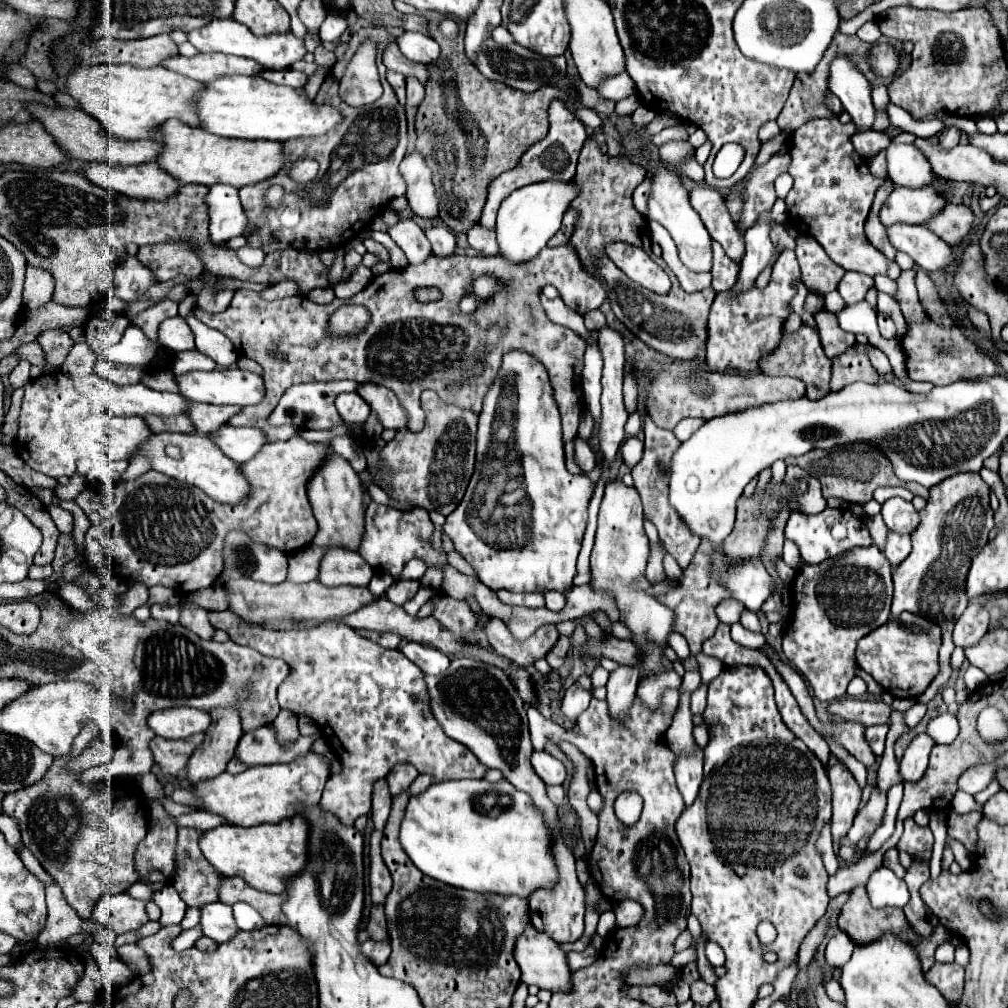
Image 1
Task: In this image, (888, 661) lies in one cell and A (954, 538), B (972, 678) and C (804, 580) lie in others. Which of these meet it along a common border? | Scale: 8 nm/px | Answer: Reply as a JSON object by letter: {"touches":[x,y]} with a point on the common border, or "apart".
{"A":{"touches":[940,643]},"B":"apart","C":{"touches":[862,637]}}

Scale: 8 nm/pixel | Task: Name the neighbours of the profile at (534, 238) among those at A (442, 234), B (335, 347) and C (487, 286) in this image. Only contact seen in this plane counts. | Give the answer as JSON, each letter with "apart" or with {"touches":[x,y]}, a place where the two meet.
{"A":"apart","B":{"touches":[522,263]},"C":"apart"}

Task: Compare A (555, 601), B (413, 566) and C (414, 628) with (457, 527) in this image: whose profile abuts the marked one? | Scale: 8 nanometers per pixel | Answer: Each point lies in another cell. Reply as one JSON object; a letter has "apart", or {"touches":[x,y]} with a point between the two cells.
{"A":{"touches":[554,590]},"B":"apart","C":"apart"}

